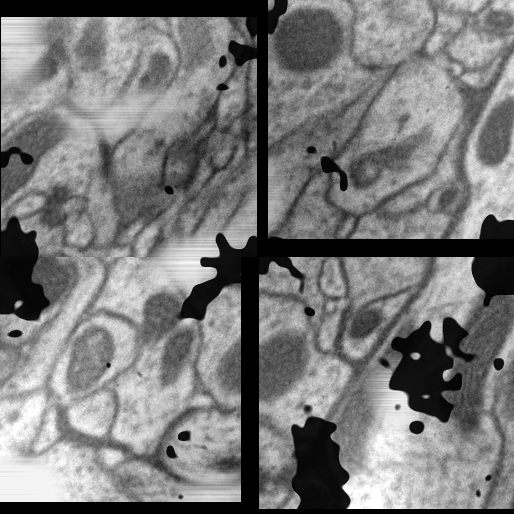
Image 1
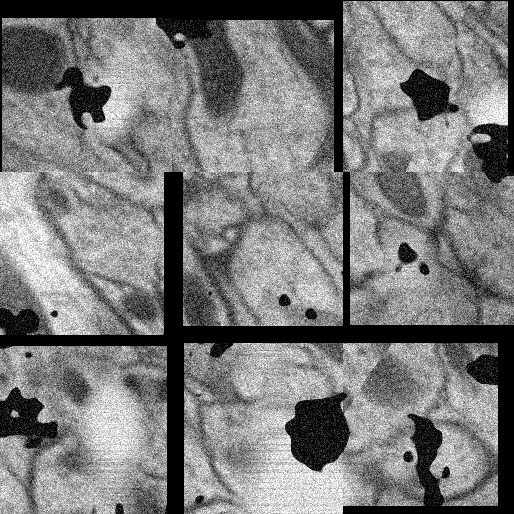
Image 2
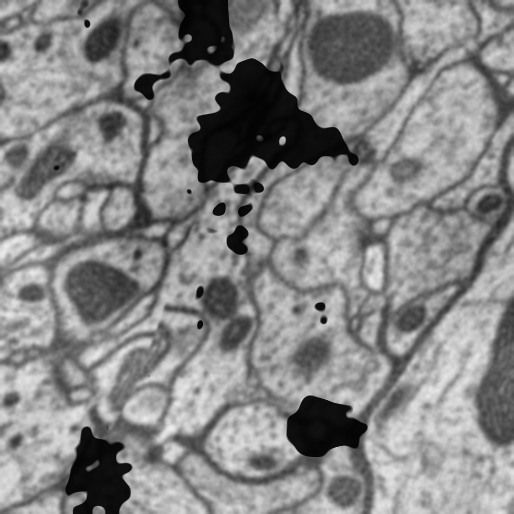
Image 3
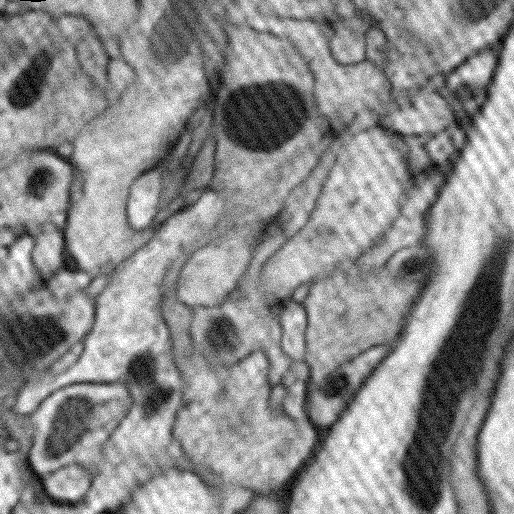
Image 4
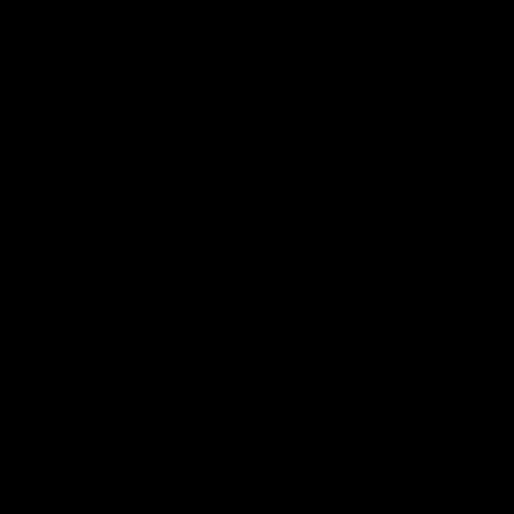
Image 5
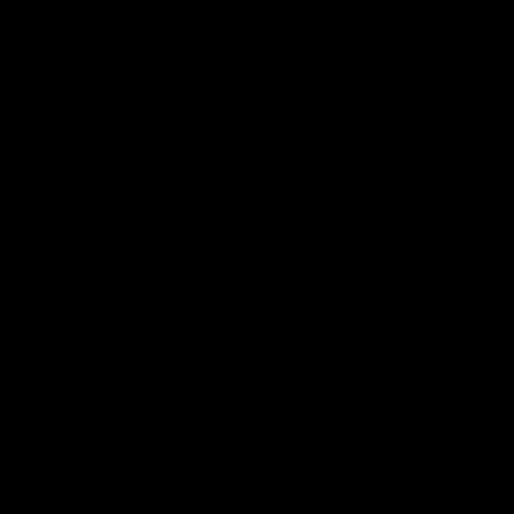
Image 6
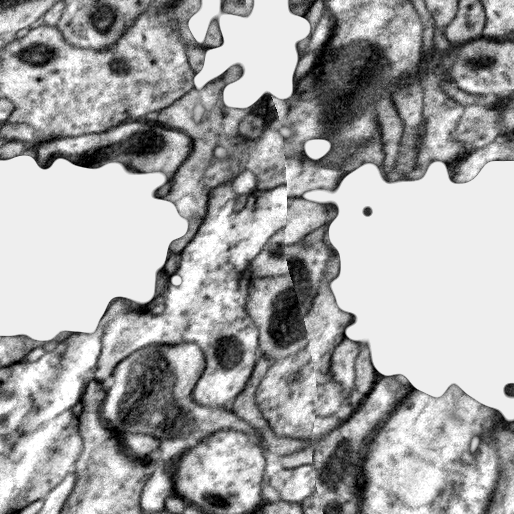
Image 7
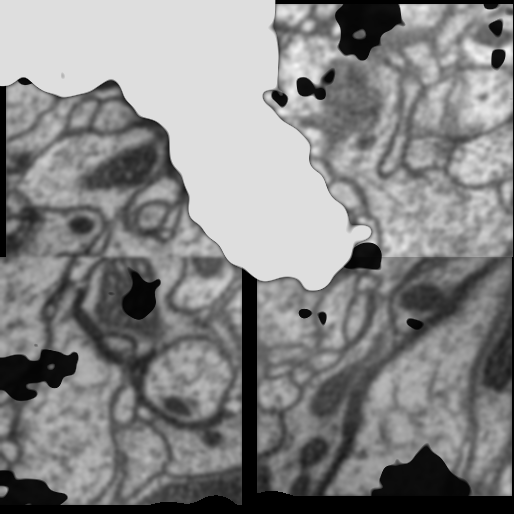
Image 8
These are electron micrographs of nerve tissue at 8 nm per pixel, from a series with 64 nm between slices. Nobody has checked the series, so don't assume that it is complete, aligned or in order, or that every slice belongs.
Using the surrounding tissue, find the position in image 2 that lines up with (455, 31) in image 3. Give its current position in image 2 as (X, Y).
(273, 185)

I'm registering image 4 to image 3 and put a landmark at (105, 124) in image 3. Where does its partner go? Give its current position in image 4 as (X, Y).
(29, 172)

